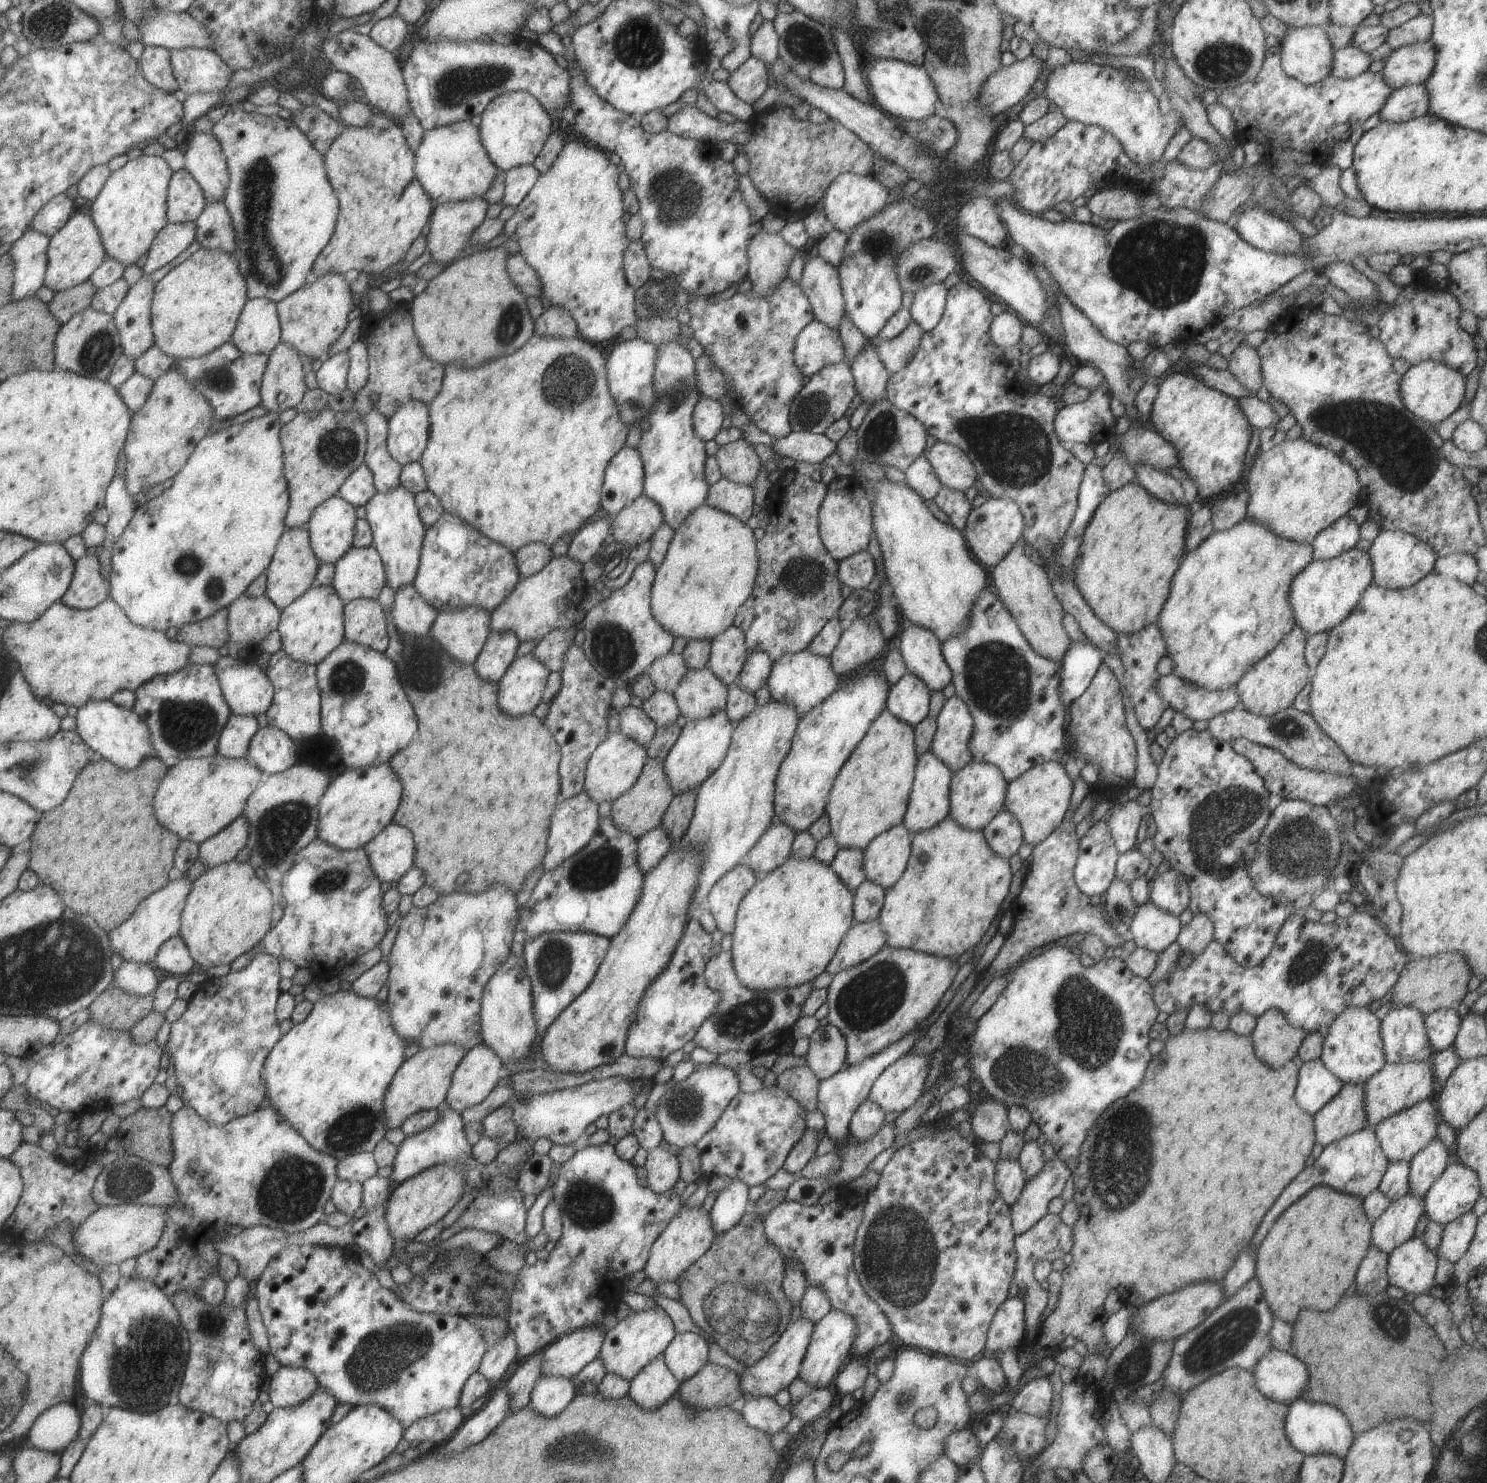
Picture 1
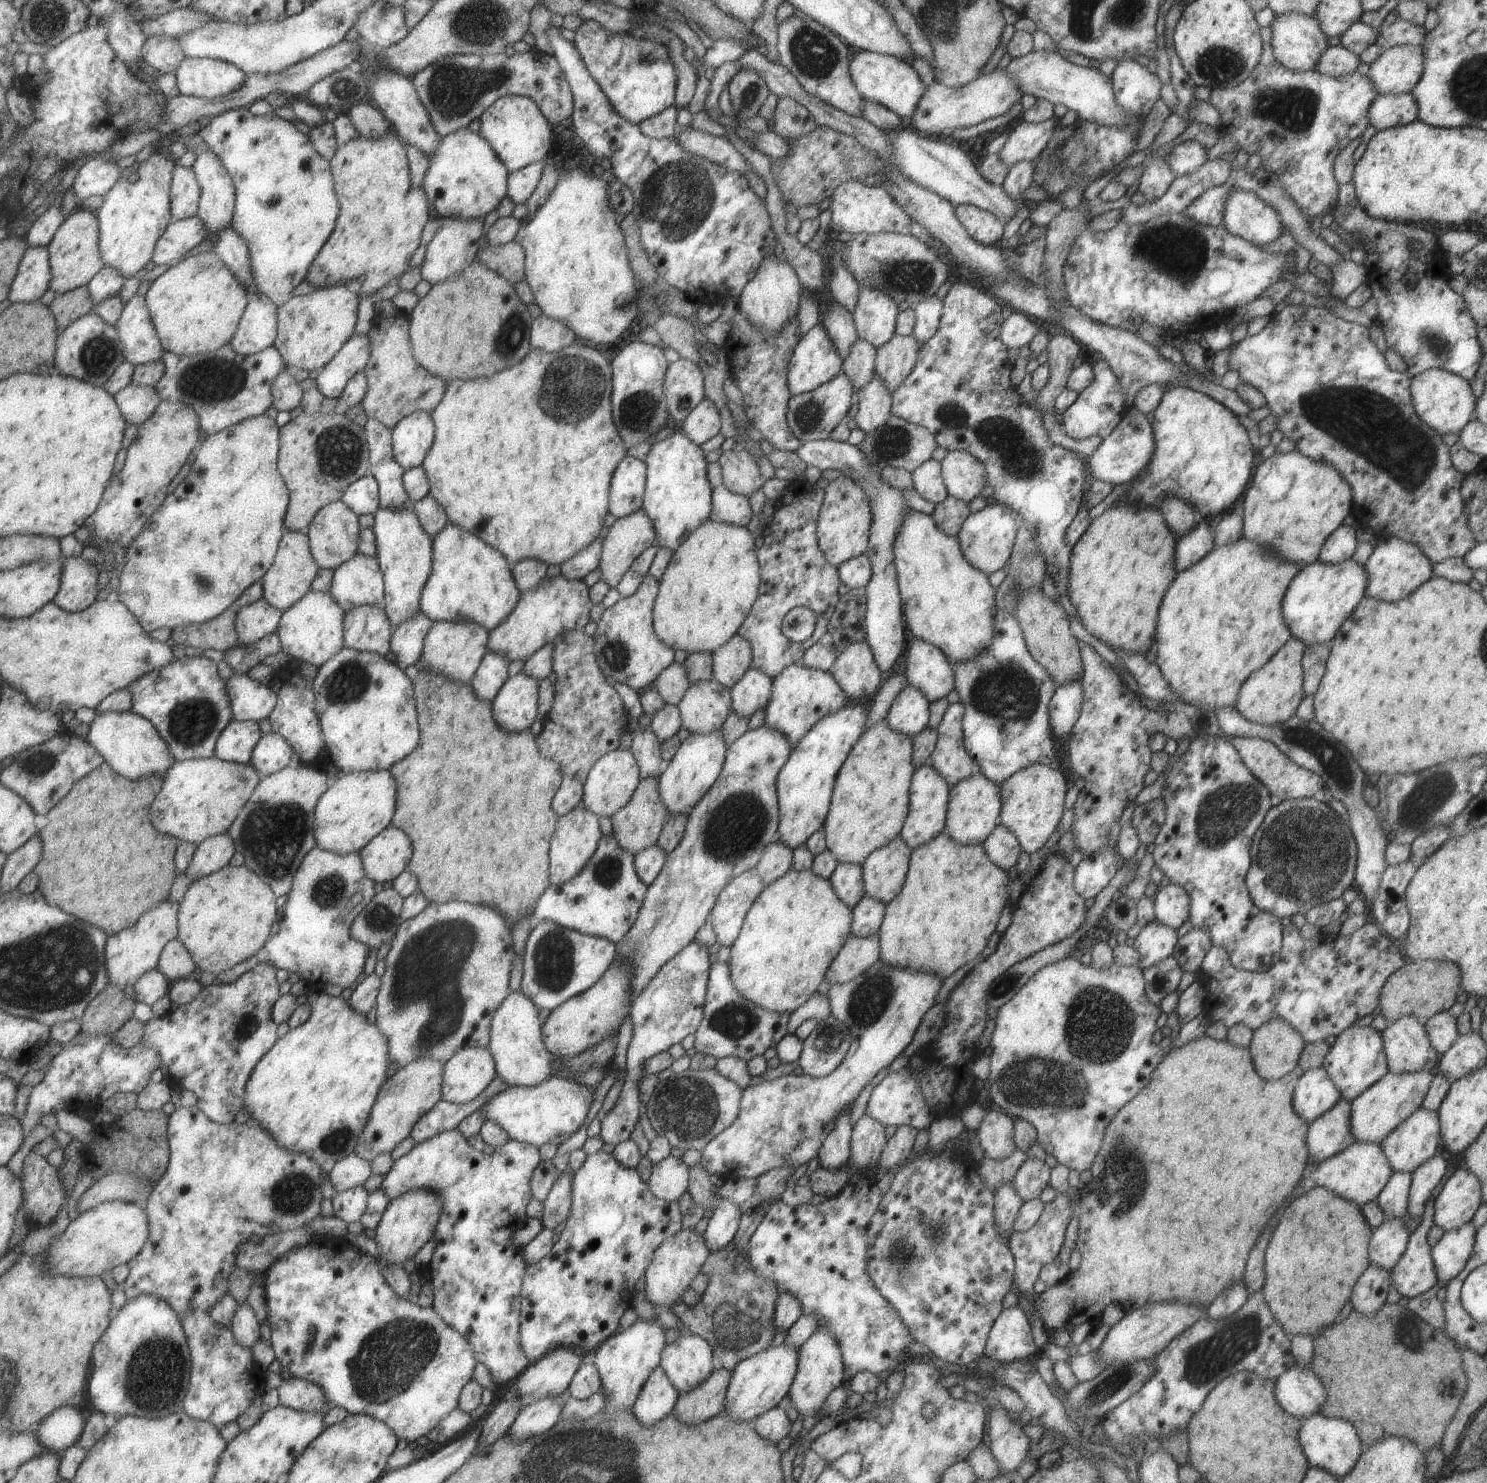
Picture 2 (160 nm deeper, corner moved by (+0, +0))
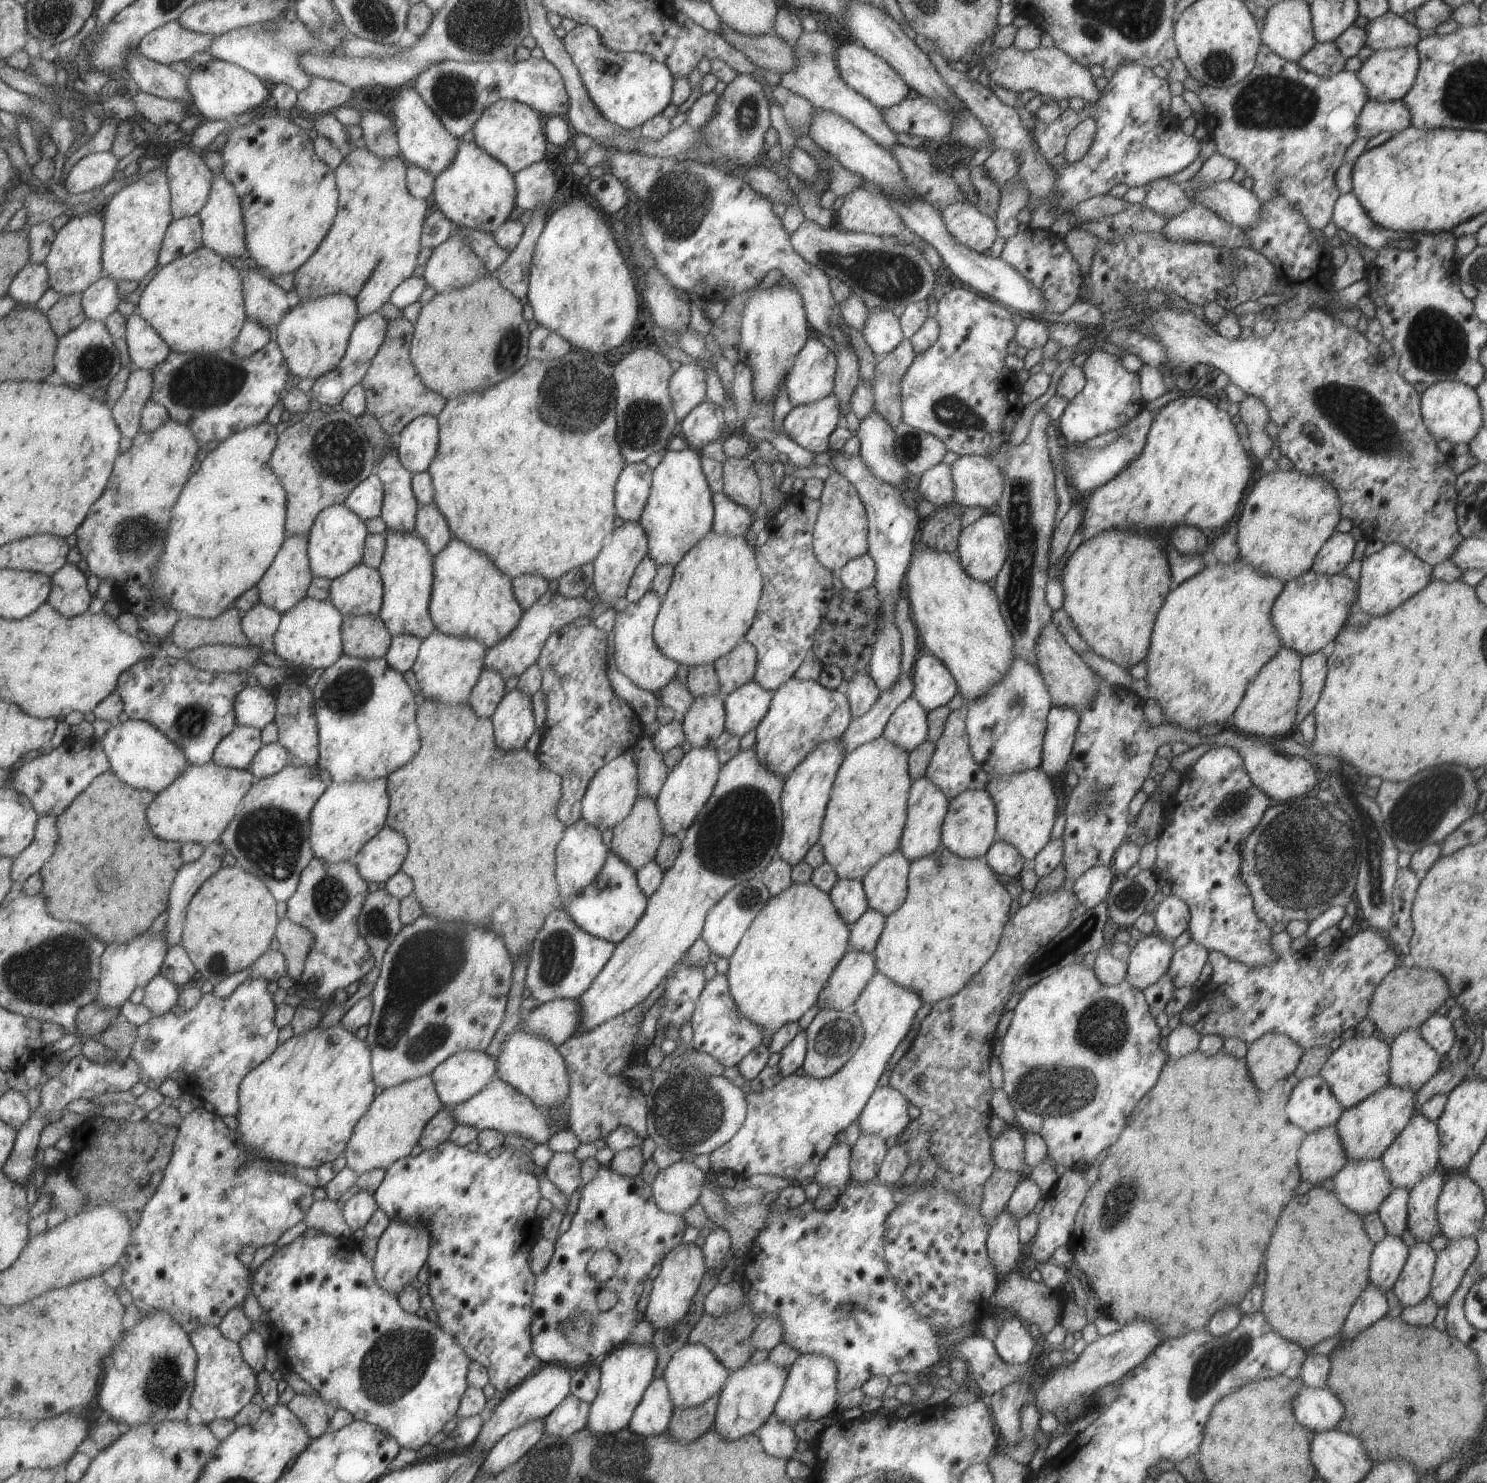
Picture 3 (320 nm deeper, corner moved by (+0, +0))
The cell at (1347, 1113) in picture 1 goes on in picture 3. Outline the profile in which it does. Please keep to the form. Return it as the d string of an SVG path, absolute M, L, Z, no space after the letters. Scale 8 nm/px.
M1334 1126L1307 1133L1296 1156L1300 1180L1314 1186L1325 1178L1332 1178L1348 1161Z

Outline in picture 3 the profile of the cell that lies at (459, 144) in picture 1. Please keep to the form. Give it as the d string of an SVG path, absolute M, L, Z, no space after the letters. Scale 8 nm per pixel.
M460 141L451 164L434 178L430 203L436 204L457 227L495 232L515 205L515 183L504 164L483 152L474 142Z

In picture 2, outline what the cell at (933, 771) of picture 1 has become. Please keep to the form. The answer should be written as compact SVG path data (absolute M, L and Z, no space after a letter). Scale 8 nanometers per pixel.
M928 762L914 770L908 786L908 813L898 834L910 850L929 842L934 836L943 832L948 790L949 786L943 777L937 774Z

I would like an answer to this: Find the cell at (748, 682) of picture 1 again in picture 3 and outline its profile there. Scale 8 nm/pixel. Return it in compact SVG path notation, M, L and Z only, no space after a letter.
M749 681L724 696L722 701L724 711L726 712L726 719L724 720L725 732L740 739L749 731L753 731L759 722L761 722L763 716L765 716L771 695L772 692L767 692L764 688L761 688L760 684L757 684L755 681Z

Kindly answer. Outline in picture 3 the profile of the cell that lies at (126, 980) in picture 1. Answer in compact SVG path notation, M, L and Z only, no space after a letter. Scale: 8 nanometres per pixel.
M159 974L146 986L143 1004L154 1016L165 1016L179 1005L181 987L165 975Z

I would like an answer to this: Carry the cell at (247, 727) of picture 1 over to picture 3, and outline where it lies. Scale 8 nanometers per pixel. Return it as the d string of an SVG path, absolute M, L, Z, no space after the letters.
M237 725L216 748L213 761L222 767L251 769L256 754L264 747L261 742L261 729Z

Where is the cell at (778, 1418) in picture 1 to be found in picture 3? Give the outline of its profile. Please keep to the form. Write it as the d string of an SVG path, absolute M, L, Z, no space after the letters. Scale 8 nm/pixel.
M774 1414L758 1428L759 1442L763 1450L778 1459L789 1460L797 1448L798 1438L790 1426L779 1422Z

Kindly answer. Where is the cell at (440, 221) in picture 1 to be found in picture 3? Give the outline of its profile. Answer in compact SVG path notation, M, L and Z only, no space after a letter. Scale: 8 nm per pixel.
M451 232L432 250L422 276L436 293L448 293L493 274L464 243L462 234Z

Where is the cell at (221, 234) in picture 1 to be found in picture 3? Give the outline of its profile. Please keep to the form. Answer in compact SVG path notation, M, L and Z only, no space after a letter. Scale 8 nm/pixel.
M241 270L248 318L264 325L276 337L281 317L299 304L297 293L285 291L255 270Z

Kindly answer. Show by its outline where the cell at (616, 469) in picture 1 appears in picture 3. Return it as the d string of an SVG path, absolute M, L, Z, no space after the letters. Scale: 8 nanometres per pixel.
M624 463L614 486L616 516L638 522L652 481L652 470L644 463Z

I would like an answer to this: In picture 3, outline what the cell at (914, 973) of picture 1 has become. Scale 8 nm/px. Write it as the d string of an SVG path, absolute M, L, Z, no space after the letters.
M873 973L854 1001L863 1038L853 1056L825 1079L793 1073L782 1077L769 1090L749 1092L745 1097L746 1117L743 1124L725 1144L708 1154L709 1170L717 1175L729 1170L736 1179L745 1179L753 1174L779 1176L802 1189L813 1182L819 1161L835 1142L837 1133L858 1118L877 1086L887 1060L910 1030L913 1016L920 1006L922 1002L917 993L893 984L886 976Z

